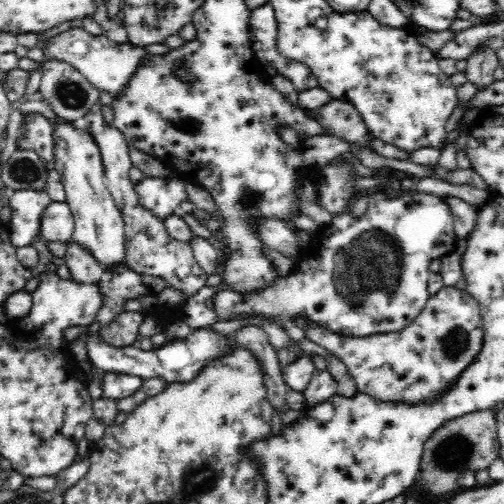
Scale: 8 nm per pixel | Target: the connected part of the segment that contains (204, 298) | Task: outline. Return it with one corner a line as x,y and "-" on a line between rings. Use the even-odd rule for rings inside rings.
204,286
196,294
190,296
182,307
184,312
182,321
189,324
193,329
210,326
220,321
210,304
213,295
218,292
218,289
221,288

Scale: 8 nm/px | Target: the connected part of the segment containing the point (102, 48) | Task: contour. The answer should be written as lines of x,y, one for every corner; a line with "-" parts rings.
79,27
58,34
42,49
44,60
58,59
71,64
100,92
108,92
113,98
116,98
128,86
128,80
134,76
138,68
144,66
144,58
149,54
144,47
132,45
130,42
115,44
103,35
92,36

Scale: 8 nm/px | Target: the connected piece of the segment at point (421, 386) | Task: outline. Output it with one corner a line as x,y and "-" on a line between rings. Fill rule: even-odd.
448,286
427,301
424,310
416,316
414,322
396,332
353,337
336,334
307,318
295,320
295,323
303,330
305,338
312,340
318,346
323,346
346,365
358,391
368,393
380,401
396,403
421,403
437,399
450,386
456,386
454,382
470,366
483,345
483,324
479,303
464,289

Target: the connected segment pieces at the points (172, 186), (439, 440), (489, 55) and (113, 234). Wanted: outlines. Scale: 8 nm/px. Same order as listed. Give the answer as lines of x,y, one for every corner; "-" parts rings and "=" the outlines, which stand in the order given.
144,177
135,183
140,204
164,220
178,213
181,202
190,201
186,193
186,182
180,178
=
482,410
459,416
440,425
424,443
417,484
425,497
436,499
454,495
463,489
458,478
466,472
488,469
499,454
495,412
=
491,42
483,43
472,54
466,58
467,67
465,77
468,82
473,82
478,90
490,86
494,82
494,70
499,65
499,58
495,53
495,48
=
57,119
54,125
54,166
60,173
65,190
65,201
71,208
74,232
71,241
84,251
96,256
96,261
106,267
108,273
113,267
125,263
126,240
124,219
115,200
105,185
105,168
99,146
83,124

